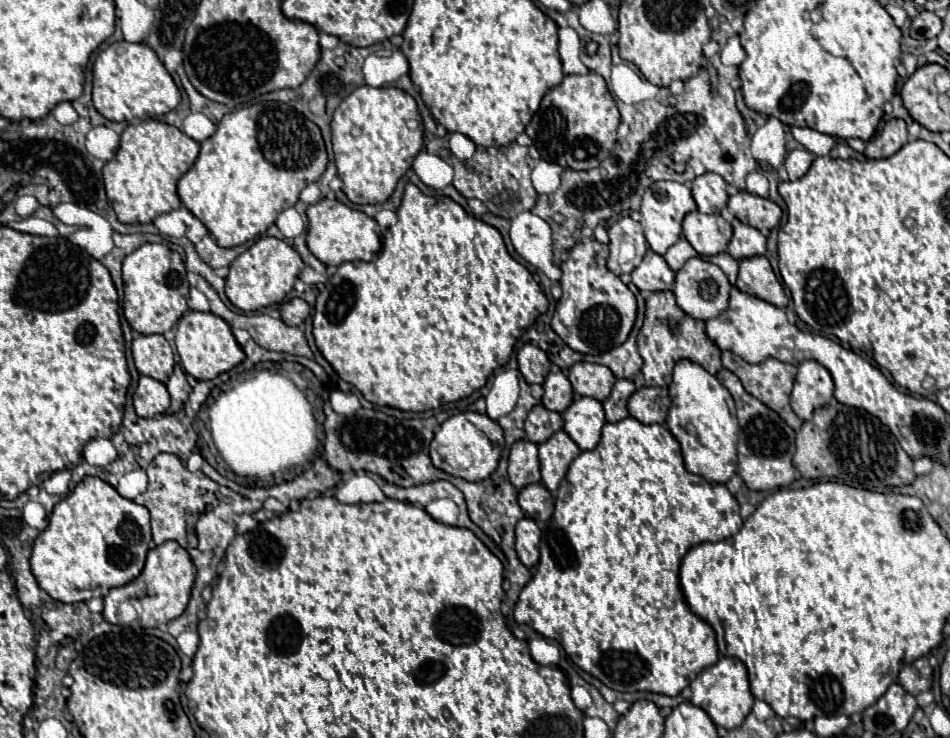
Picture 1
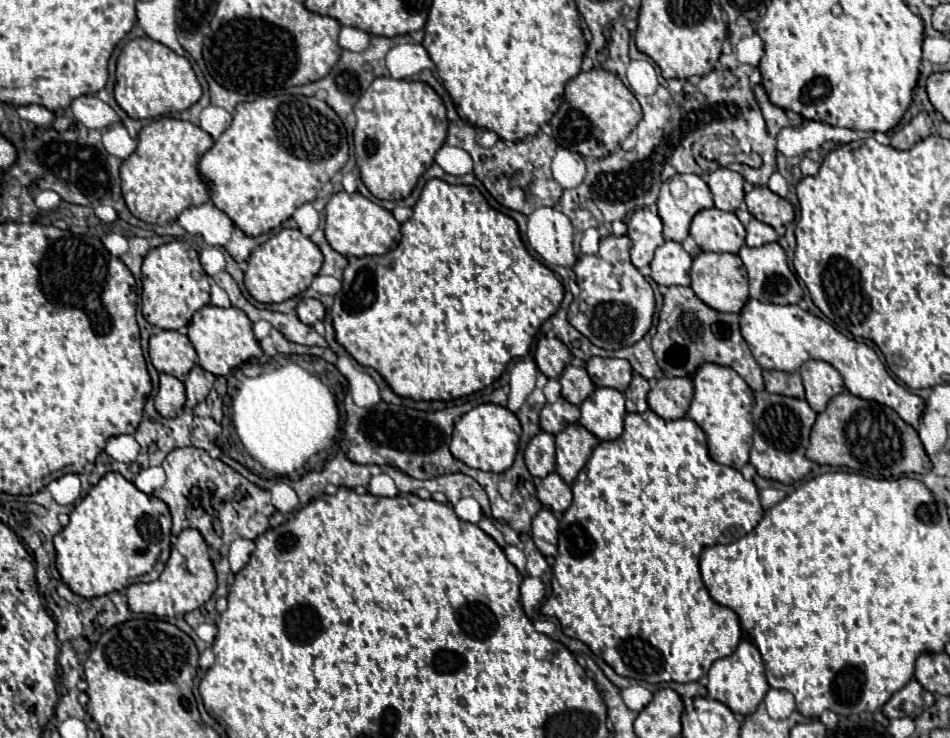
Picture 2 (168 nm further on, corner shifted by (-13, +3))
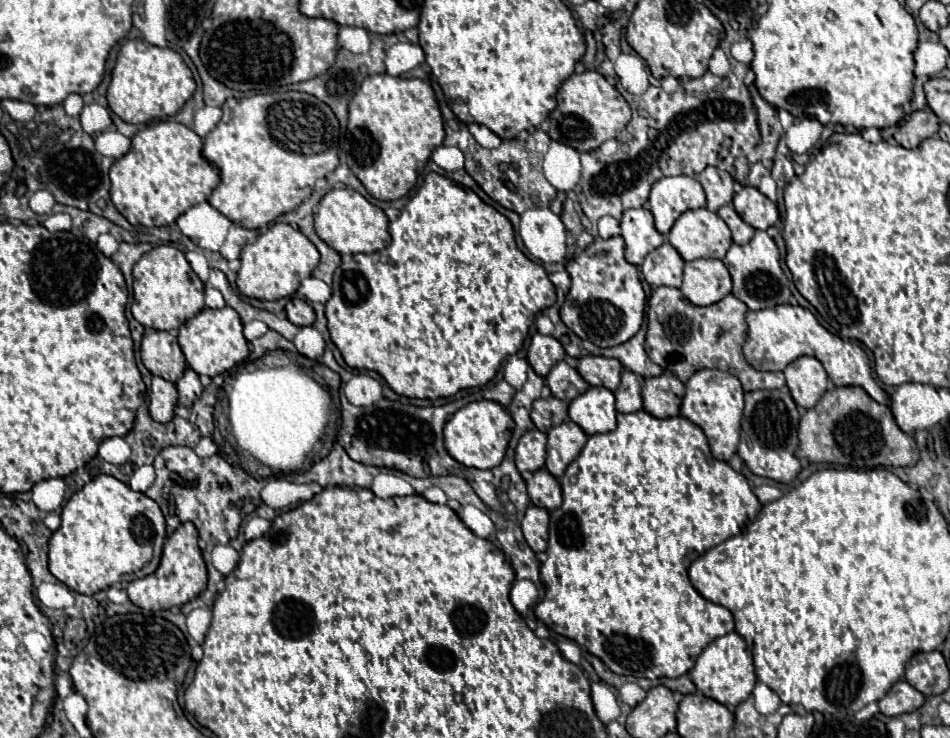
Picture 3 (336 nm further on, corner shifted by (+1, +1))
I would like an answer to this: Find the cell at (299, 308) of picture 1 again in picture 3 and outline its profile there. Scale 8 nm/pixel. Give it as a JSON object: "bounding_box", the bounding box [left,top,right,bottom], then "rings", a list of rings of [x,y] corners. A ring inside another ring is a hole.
{"bounding_box":[286,296,314,326],"rings":[[[298,296],[288,298],[286,302],[286,316],[294,326],[312,326],[314,324],[314,310],[308,302],[304,302]]]}

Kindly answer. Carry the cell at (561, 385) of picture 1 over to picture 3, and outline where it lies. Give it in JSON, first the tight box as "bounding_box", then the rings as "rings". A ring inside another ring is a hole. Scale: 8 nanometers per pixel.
{"bounding_box":[546,360,590,402],"rings":[[[564,360],[550,370],[550,374],[546,376],[546,384],[552,390],[552,396],[566,402],[578,398],[582,392],[590,388],[590,384],[578,374],[578,370]]]}

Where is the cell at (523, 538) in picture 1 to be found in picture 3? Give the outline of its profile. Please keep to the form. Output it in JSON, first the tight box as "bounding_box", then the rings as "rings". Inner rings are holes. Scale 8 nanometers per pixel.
{"bounding_box":[522,506,548,552],"rings":[[[528,506],[522,520],[522,532],[534,552],[544,552],[548,546],[548,510]]]}

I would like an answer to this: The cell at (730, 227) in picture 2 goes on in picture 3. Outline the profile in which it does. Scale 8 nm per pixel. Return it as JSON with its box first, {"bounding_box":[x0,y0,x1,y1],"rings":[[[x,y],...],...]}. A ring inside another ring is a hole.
{"bounding_box":[668,208,732,260],"rings":[[[706,208],[686,210],[668,232],[668,242],[684,260],[722,260],[732,246],[732,236],[724,220]]]}

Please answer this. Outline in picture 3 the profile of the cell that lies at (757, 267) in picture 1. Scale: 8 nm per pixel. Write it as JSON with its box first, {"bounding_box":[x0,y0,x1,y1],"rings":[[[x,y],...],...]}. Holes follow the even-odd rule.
{"bounding_box":[724,230,790,310],"rings":[[[758,230],[748,244],[732,244],[728,254],[724,256],[724,262],[728,262],[728,270],[732,276],[732,294],[742,300],[750,310],[762,310],[786,304],[790,300],[788,278],[780,266],[780,250],[764,230]]]}

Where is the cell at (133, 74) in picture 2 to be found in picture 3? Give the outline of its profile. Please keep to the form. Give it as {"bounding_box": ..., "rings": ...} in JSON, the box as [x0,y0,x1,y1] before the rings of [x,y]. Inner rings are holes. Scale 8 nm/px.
{"bounding_box":[108,40,196,124],"rings":[[[126,40],[118,52],[108,88],[108,104],[116,116],[130,124],[144,124],[176,116],[178,110],[192,98],[196,82],[182,56],[172,48],[158,48],[146,40]]]}

